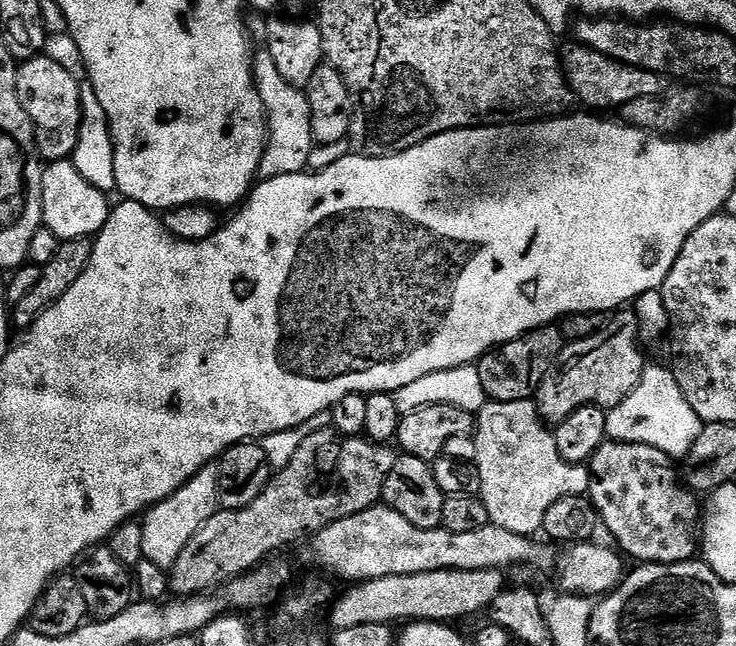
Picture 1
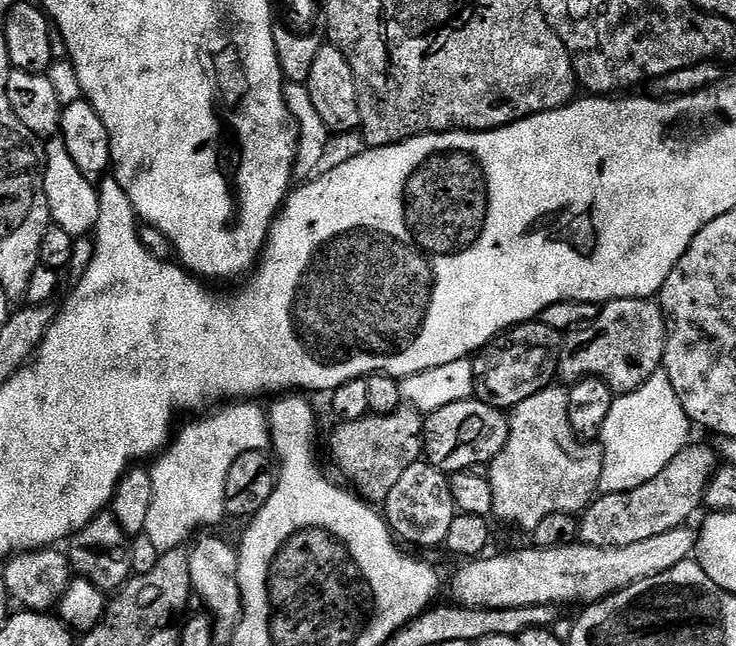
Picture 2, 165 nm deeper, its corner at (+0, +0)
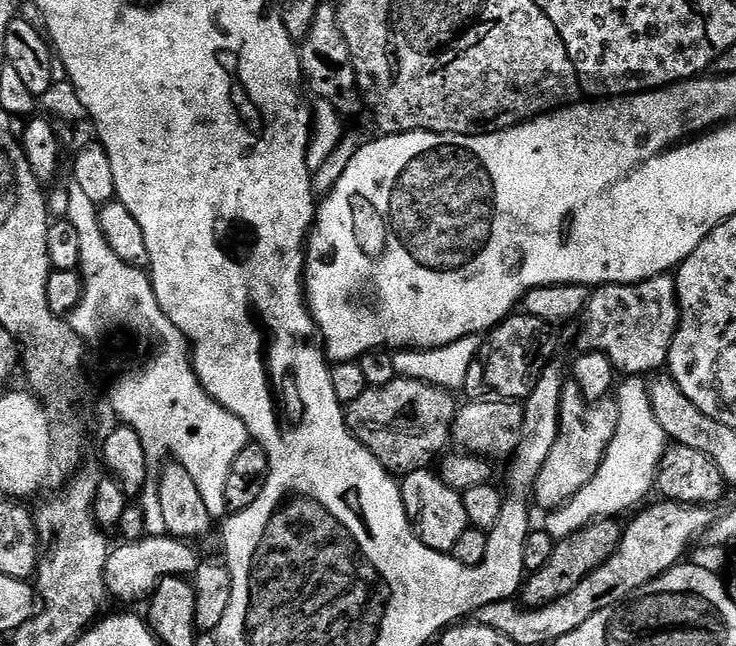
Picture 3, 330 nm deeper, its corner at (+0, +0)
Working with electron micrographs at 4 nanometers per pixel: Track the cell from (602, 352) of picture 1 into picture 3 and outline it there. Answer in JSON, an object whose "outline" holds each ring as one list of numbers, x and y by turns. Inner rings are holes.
{"outline":[[671,275,655,276,637,284,606,284,597,287,588,297,588,305,584,307,584,315,578,324,579,347,585,352,606,354,617,373,628,378,640,378,645,375,643,372,656,374,667,365,670,346,679,325,680,301,676,298,676,281]]}

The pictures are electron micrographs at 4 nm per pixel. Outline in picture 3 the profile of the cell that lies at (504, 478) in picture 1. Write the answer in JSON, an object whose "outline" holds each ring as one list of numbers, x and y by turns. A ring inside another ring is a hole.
{"outline":[[574,382,565,383,560,403,560,425,558,426,558,442,554,442,554,450,550,450,550,458,546,458,546,466,536,479,534,500,544,510,555,510,568,504,594,478,598,472,606,450,618,430,618,406,615,399,587,400,578,390]]}

